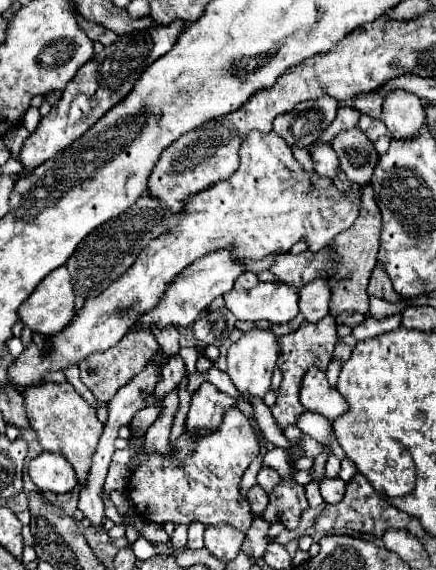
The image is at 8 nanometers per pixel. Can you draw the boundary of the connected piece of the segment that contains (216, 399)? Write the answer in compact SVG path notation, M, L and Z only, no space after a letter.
M202 383L200 389L192 395L192 405L188 411L186 429L190 433L216 429L222 423L224 411L234 405L236 405L234 397L224 395L212 383Z

